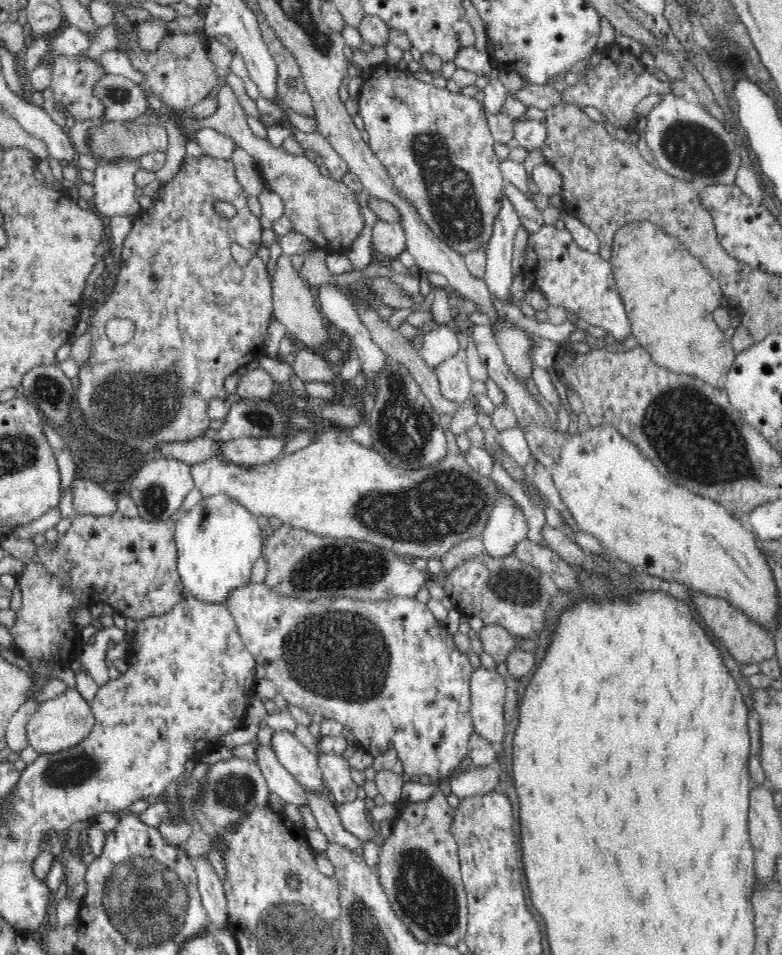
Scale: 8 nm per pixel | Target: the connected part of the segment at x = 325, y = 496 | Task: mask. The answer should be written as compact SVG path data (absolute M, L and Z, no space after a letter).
M336 425L327 432L320 432L308 446L291 454L282 454L266 464L250 467L210 457L190 467L194 486L204 497L226 495L255 516L276 517L282 523L322 536L366 541L416 562L440 559L452 547L468 539L480 538L496 500L500 498L496 481L476 472L464 454L448 454L434 466L409 470L396 468L387 457L372 447L354 442L346 428Z

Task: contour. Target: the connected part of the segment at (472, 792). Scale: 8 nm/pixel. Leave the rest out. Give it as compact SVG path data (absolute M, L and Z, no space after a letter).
M490 766L471 767L466 772L452 780L450 789L460 798L478 796L494 791L499 784L499 774Z

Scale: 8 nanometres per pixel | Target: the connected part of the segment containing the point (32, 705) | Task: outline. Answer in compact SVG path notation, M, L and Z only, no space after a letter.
M27 700L22 707L13 714L5 732L5 745L10 753L21 753L28 745L27 725L34 713L38 712L40 703Z

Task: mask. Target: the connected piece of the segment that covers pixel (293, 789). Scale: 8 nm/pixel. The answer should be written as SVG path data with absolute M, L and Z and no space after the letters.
M255 743L254 746L257 764L265 777L268 789L298 808L308 805L308 797L305 795L304 788L300 787L294 776L284 768L283 764L280 764L271 745L263 746L263 744Z

